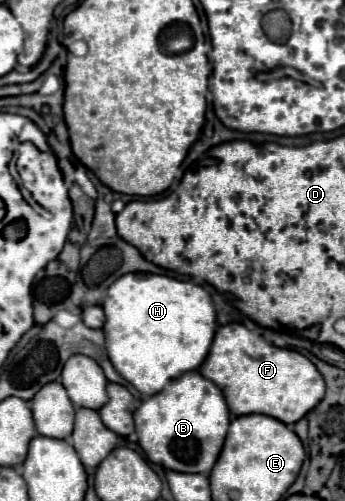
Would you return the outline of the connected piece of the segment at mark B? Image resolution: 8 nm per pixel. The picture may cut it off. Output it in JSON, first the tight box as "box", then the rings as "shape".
{"box":[134,370,230,474],"shape":[[[192,370],[170,380],[162,392],[146,398],[134,412],[138,444],[148,460],[176,472],[208,474],[222,450],[228,432],[230,412],[220,388]]]}

